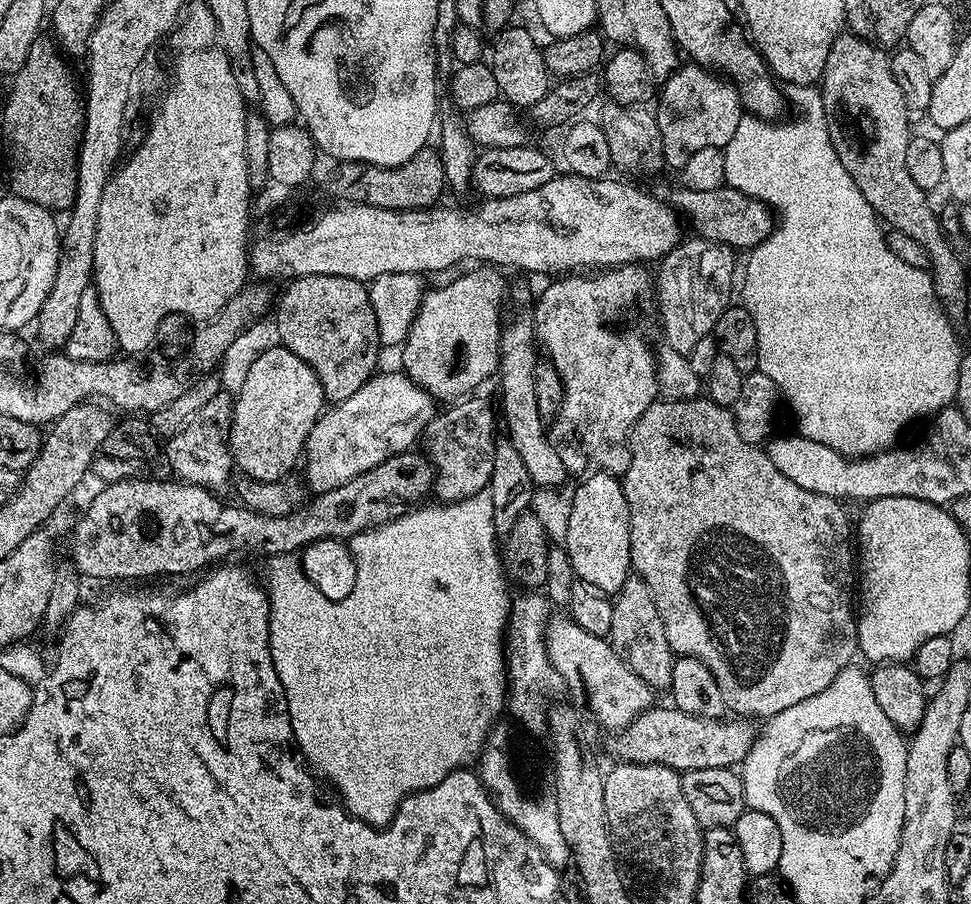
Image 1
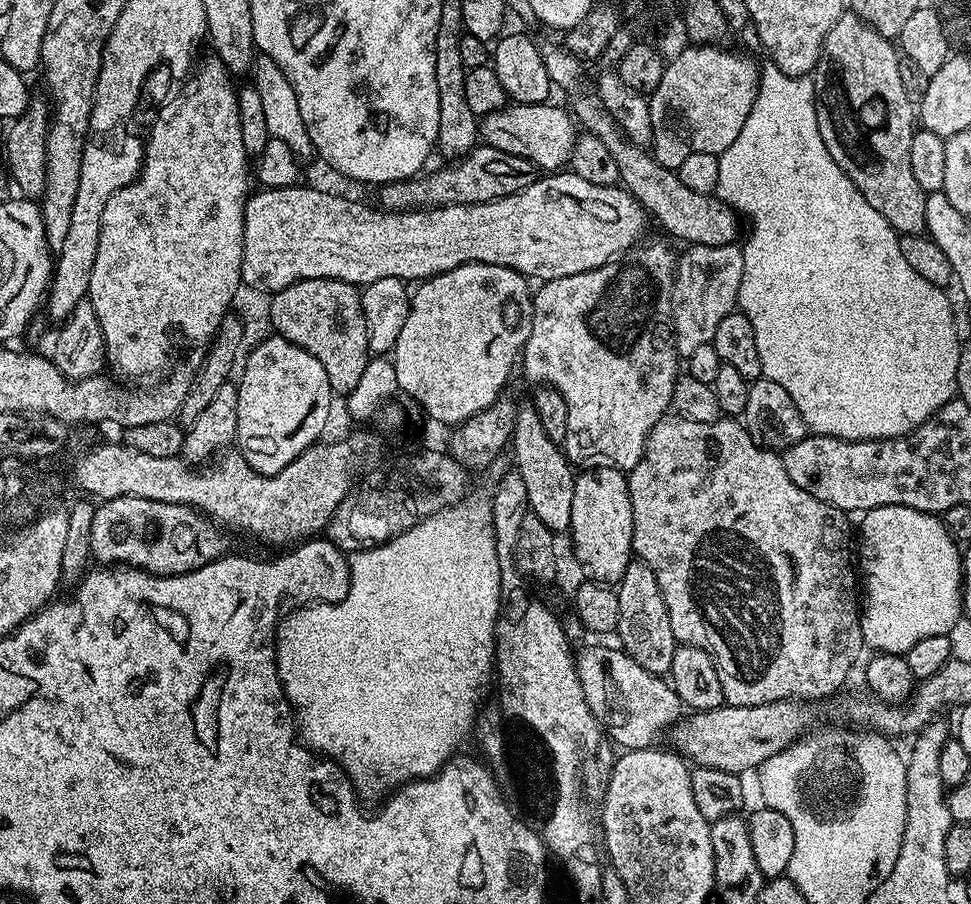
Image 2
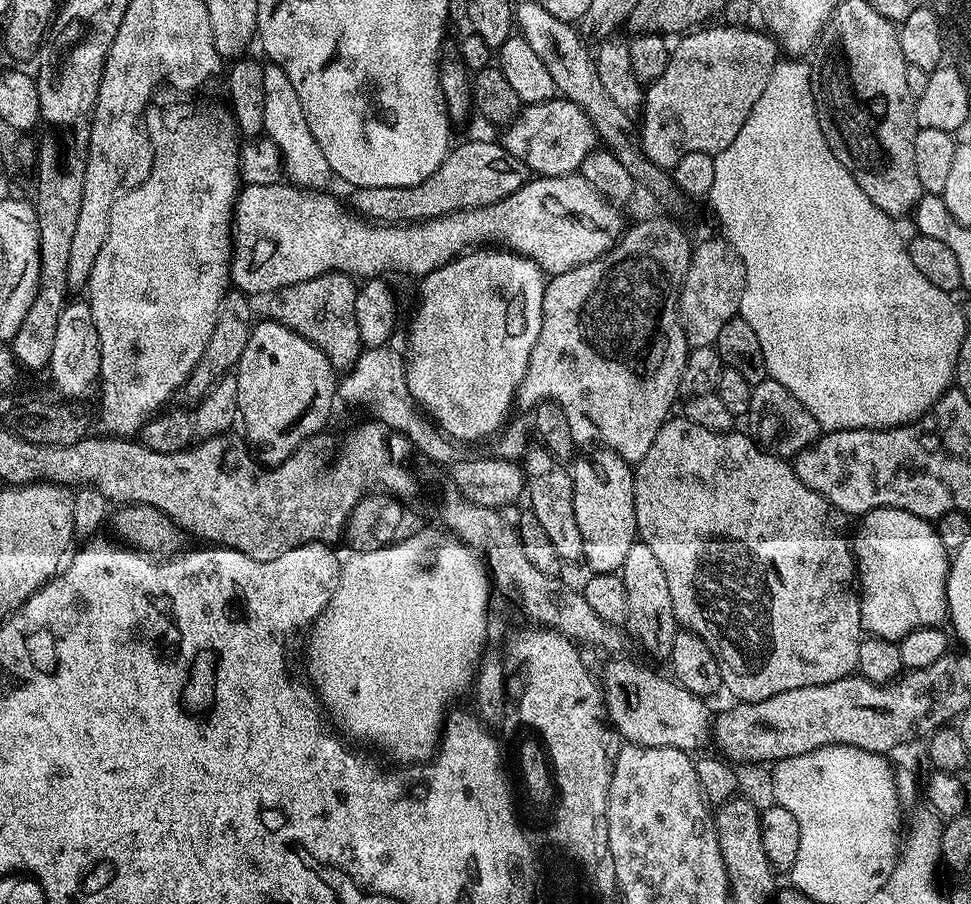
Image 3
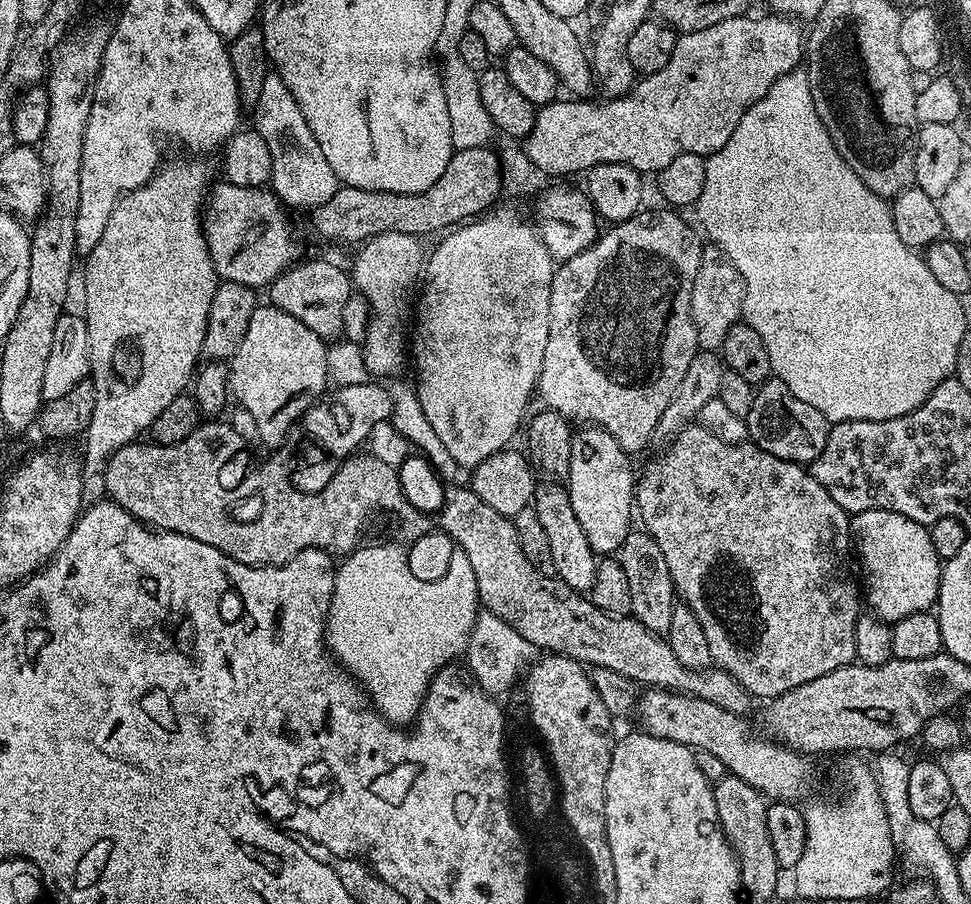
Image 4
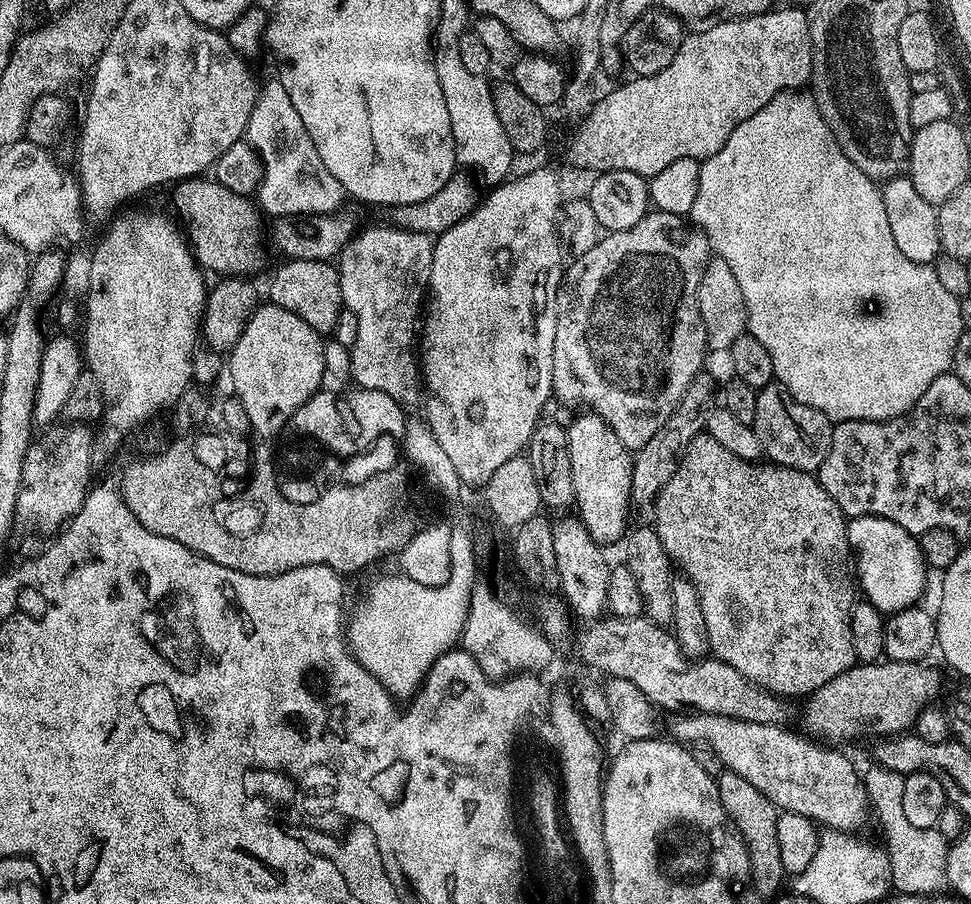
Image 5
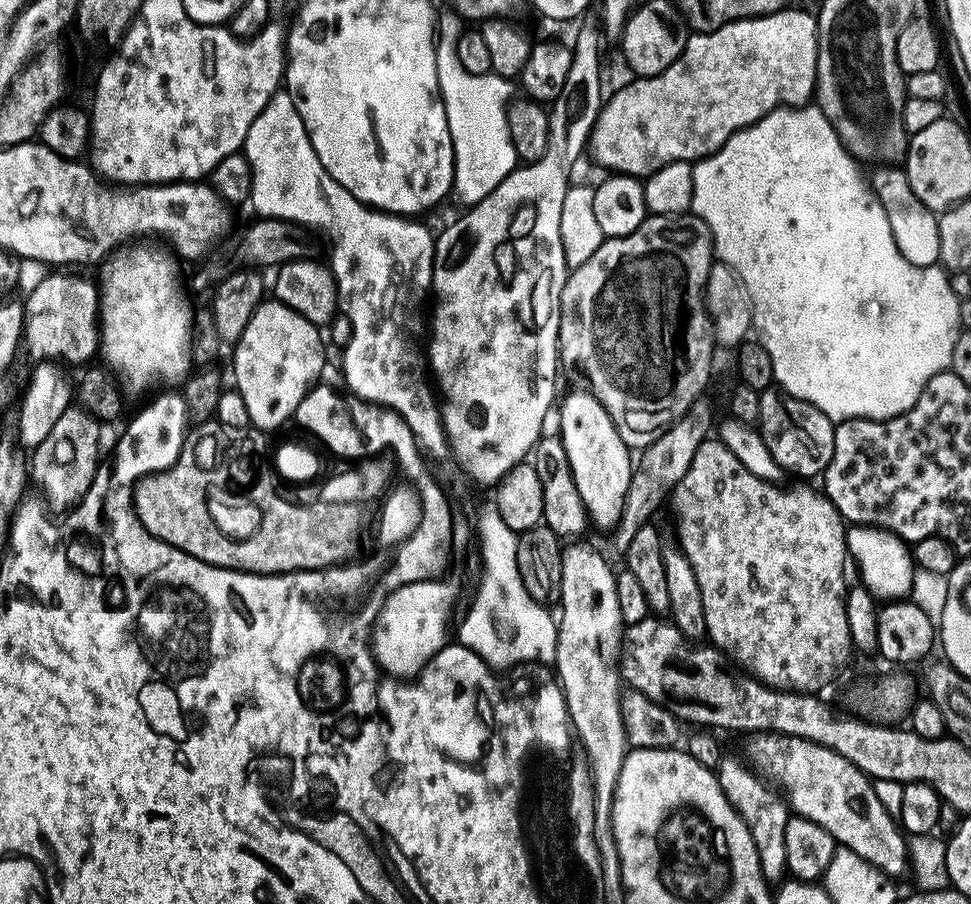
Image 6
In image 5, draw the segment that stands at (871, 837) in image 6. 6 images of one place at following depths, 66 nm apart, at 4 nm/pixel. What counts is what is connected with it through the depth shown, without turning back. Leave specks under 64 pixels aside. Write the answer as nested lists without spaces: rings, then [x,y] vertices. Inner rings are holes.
[[[693,711],[691,714],[680,714],[680,715],[688,715],[688,716],[680,716],[672,724],[672,732],[673,733],[671,732],[671,735],[673,737],[675,737],[675,739],[677,741],[687,742],[689,745],[692,745],[692,746],[703,746],[705,748],[709,748],[710,750],[714,750],[714,754],[718,754],[718,758],[722,758],[722,762],[724,763],[725,769],[727,769],[727,771],[733,772],[734,774],[738,774],[738,778],[746,778],[746,782],[750,782],[750,786],[754,786],[754,790],[758,790],[761,794],[763,794],[763,796],[765,796],[767,798],[767,800],[769,800],[770,803],[772,803],[772,805],[775,806],[776,809],[778,809],[780,812],[793,812],[794,814],[802,814],[806,818],[810,818],[817,825],[823,826],[823,824],[826,824],[824,826],[827,829],[837,830],[837,831],[840,831],[840,832],[846,832],[846,833],[849,833],[849,834],[853,833],[855,830],[860,830],[860,829],[856,829],[856,828],[862,827],[863,824],[864,824],[864,819],[866,819],[867,816],[870,816],[870,801],[868,799],[868,795],[866,794],[866,790],[864,789],[864,781],[862,779],[861,773],[858,771],[858,768],[857,768],[857,772],[856,772],[855,766],[852,765],[851,762],[848,761],[847,758],[844,757],[842,753],[835,752],[835,750],[832,749],[832,748],[835,748],[835,747],[825,746],[823,743],[817,742],[815,739],[809,738],[807,735],[804,735],[805,737],[804,736],[799,736],[798,733],[791,732],[791,730],[788,729],[788,728],[780,728],[781,725],[779,723],[759,724],[758,722],[742,722],[741,720],[735,720],[734,718],[730,718],[729,716],[719,716],[718,714],[710,714],[709,712],[698,712],[698,711]]]

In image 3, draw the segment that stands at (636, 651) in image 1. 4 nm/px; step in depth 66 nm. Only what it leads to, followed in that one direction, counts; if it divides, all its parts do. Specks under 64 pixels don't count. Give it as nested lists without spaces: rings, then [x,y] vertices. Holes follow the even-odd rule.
[[[634,543],[618,575],[623,578],[626,586],[626,632],[650,655],[667,661],[672,655],[678,625],[674,606],[670,602],[670,589],[666,586],[666,573],[658,563],[658,557],[650,550],[650,546]]]

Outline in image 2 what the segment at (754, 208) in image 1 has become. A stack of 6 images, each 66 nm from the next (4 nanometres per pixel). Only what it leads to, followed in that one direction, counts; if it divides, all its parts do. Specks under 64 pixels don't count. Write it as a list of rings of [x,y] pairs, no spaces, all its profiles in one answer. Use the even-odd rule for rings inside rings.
[[[588,90],[585,96],[578,97],[572,108],[570,107],[570,112],[581,125],[584,123],[588,127],[585,129],[591,135],[598,137],[606,145],[606,150],[610,150],[610,155],[618,165],[619,183],[627,188],[628,193],[644,208],[645,213],[651,219],[653,216],[670,235],[685,240],[685,245],[688,246],[726,246],[736,244],[741,239],[742,220],[736,209],[725,204],[715,194],[698,194],[698,190],[690,190],[690,186],[685,186],[673,169],[659,164],[651,151],[630,142],[595,91]]]

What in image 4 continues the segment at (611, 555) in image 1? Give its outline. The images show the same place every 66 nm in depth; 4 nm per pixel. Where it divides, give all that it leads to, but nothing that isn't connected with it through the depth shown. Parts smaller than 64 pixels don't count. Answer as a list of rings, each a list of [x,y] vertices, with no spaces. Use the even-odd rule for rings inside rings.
[[[584,426],[572,437],[570,470],[566,477],[568,497],[586,533],[586,542],[590,542],[592,551],[597,554],[619,553],[622,542],[626,542],[634,528],[637,477],[634,472],[632,476],[632,464],[628,460],[631,460],[629,453],[604,428]]]

